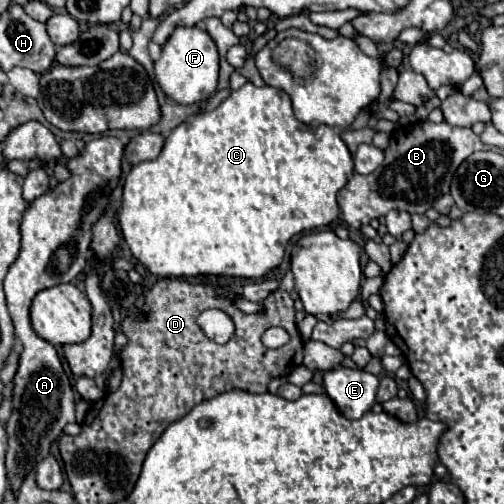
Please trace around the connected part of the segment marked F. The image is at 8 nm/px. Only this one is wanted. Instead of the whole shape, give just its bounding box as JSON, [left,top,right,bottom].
[154,26,218,106]

